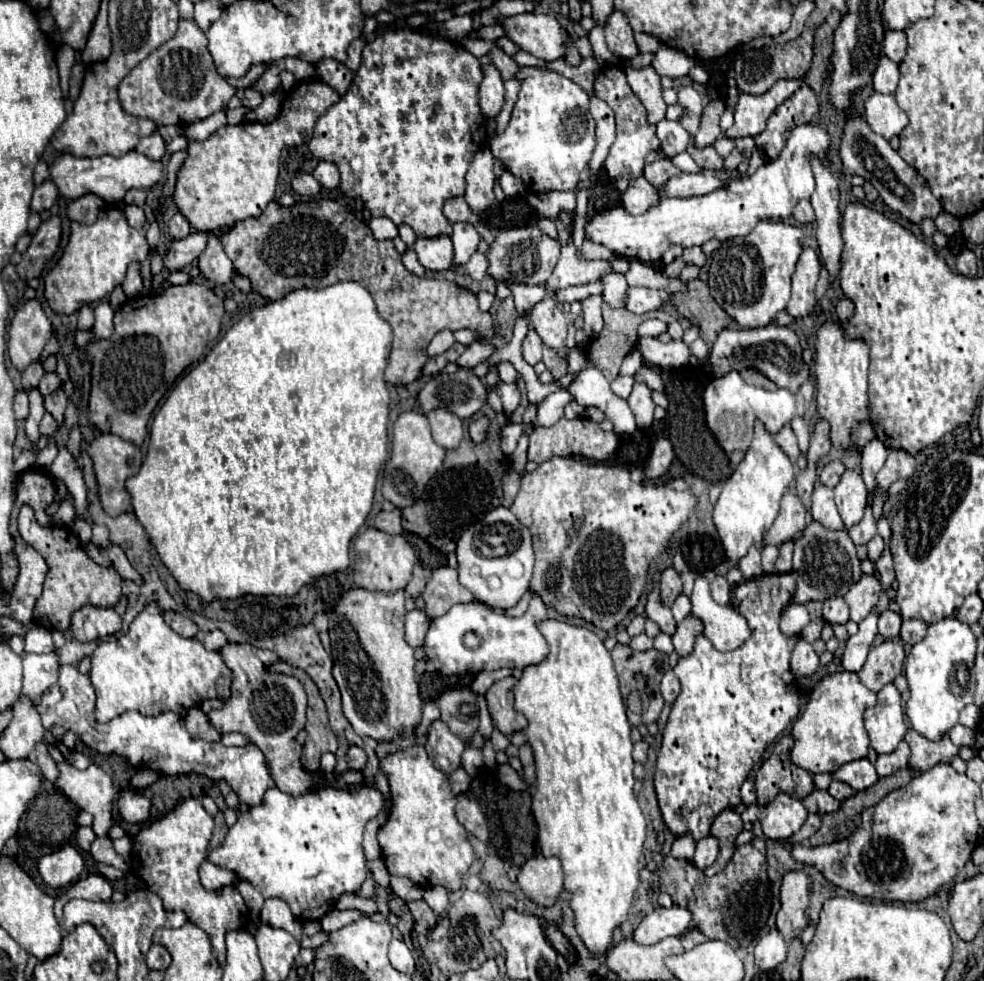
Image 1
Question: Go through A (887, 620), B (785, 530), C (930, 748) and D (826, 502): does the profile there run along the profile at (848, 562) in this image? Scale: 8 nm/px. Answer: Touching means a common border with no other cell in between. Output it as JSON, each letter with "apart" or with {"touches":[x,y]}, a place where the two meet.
{"A":"apart","B":{"touches":[802,530]},"C":"apart","D":{"touches":[826,527]}}

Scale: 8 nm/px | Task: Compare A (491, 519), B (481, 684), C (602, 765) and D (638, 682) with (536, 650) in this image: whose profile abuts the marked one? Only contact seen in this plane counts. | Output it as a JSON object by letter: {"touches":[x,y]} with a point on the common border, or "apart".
{"A":{"touches":[485,603]},"B":{"touches":[493,669]},"C":{"touches":[544,639]},"D":"apart"}

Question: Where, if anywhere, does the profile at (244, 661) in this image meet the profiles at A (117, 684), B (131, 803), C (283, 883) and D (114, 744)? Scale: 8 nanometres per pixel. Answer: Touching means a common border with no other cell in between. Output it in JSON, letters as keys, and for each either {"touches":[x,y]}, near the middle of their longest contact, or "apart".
{"A":{"touches":[230,671]},"B":"apart","C":{"touches":[293,795]},"D":{"touches":[265,760]}}

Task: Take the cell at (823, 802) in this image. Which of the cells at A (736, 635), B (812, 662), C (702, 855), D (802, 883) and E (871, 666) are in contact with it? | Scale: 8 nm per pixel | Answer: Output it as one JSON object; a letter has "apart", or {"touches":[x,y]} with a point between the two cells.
{"A":"apart","B":"apart","C":"apart","D":"apart","E":"apart"}

